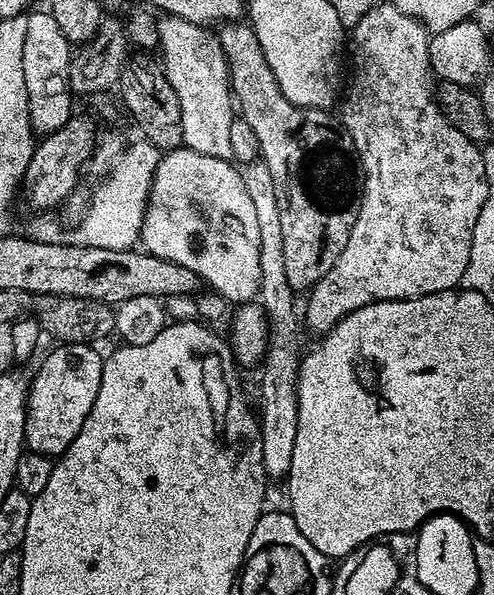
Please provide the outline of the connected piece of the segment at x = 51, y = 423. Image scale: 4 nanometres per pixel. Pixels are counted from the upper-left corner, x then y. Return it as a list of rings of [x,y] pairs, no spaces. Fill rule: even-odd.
[[[91,343],[55,345],[56,349],[45,358],[31,377],[28,386],[28,405],[24,423],[24,443],[27,451],[58,458],[78,438],[94,398],[98,398],[98,386],[102,386],[102,370],[105,357],[95,352]]]

